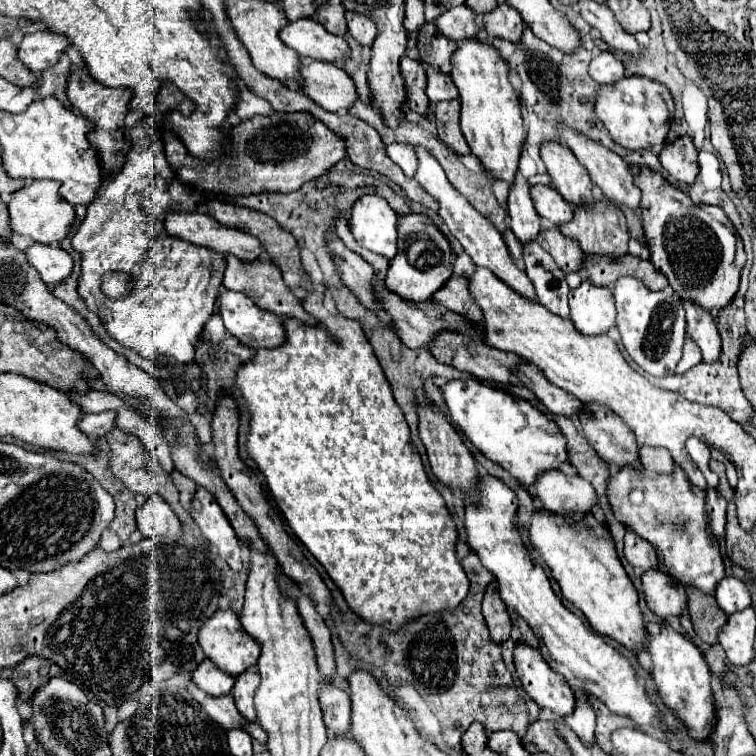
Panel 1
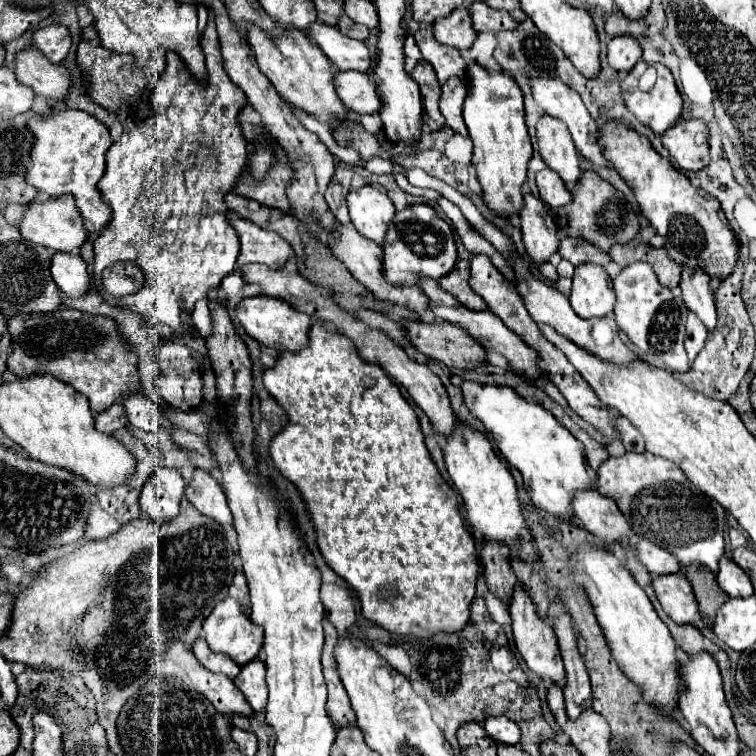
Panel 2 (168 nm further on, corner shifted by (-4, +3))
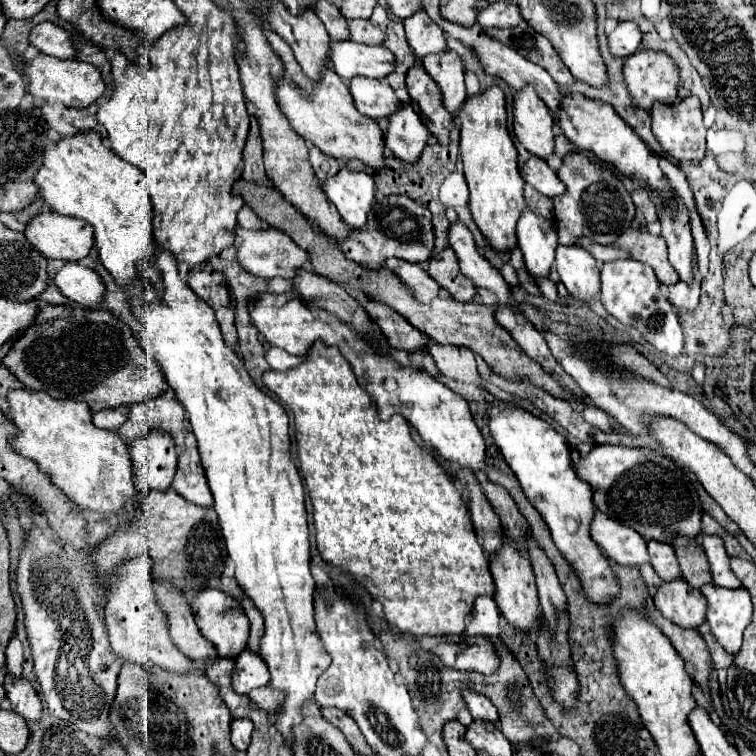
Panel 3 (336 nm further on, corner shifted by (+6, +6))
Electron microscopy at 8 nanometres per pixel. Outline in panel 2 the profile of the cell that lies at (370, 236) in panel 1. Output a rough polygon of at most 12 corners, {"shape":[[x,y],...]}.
{"shape":[[373,185],[345,201],[357,231],[381,245],[395,207]]}

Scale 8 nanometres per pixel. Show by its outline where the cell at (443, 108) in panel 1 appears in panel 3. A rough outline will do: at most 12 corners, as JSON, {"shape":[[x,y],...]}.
{"shape":[[451,50],[425,56],[423,68],[437,82],[449,114],[465,100],[463,64]]}

